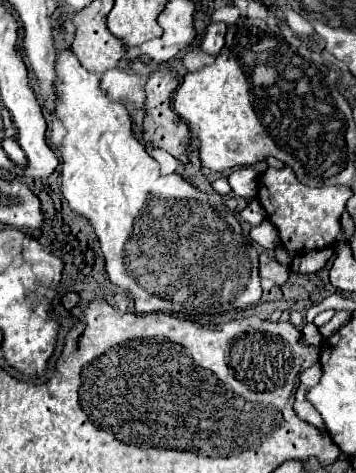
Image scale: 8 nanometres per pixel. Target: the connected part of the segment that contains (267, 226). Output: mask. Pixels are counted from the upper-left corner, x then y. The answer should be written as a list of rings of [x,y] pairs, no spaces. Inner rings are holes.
[[[263,221],[257,227],[251,227],[251,239],[265,249],[275,249],[279,245],[277,229],[269,221]]]

